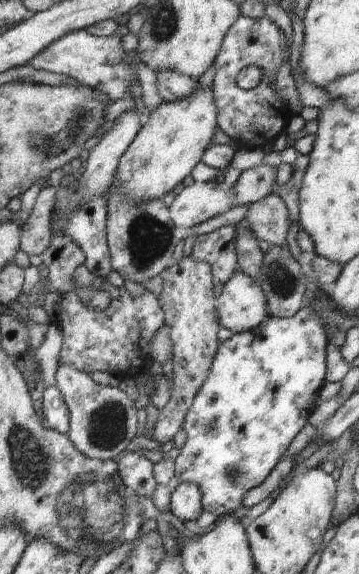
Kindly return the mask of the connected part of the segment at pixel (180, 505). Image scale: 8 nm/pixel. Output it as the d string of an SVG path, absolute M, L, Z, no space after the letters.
M182 482L176 485L170 498L170 511L182 523L197 520L203 513L201 491L197 485Z

